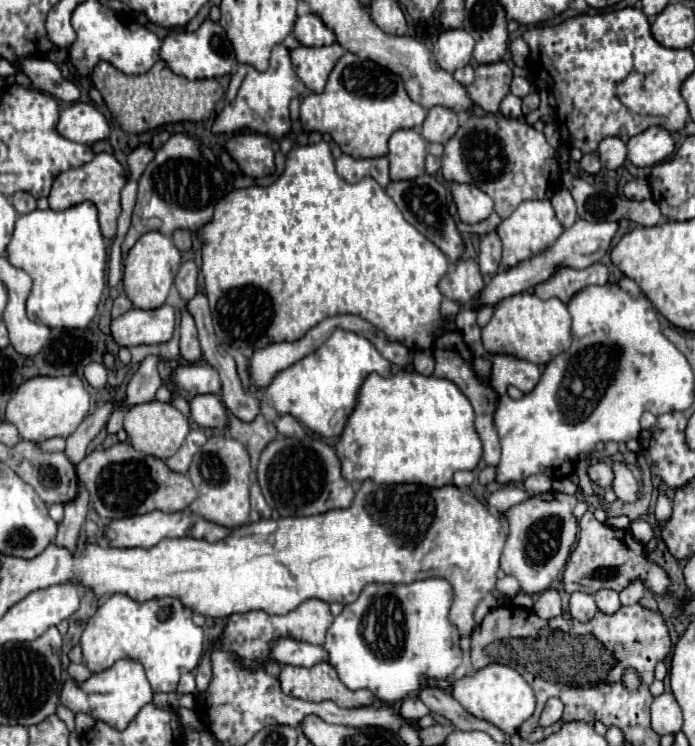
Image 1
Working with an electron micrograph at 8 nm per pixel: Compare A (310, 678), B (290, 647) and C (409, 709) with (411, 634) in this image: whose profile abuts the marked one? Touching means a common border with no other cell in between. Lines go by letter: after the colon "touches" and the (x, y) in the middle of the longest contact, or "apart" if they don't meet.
A: touches (346, 685)
B: touches (325, 651)
C: touches (408, 695)

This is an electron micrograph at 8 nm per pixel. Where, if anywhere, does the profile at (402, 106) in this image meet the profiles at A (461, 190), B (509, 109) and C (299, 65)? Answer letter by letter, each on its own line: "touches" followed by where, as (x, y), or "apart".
A: apart
B: apart
C: touches (327, 76)

